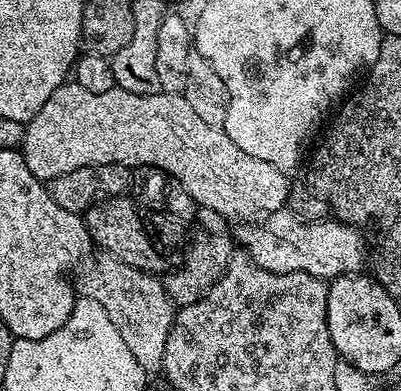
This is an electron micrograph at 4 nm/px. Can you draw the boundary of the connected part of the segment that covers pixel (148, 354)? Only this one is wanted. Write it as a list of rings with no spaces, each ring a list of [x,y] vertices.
[[[102,254],[100,258],[82,273],[81,283],[79,279],[80,294],[91,301],[99,301],[99,305],[103,305],[103,309],[107,309],[111,325],[115,325],[115,329],[119,329],[119,337],[123,337],[123,345],[127,345],[127,349],[131,349],[131,357],[135,357],[135,361],[139,361],[139,365],[146,373],[160,372],[165,366],[167,333],[170,332],[177,312],[175,304],[165,291],[164,282],[156,274],[135,269],[131,265],[119,261],[114,255]]]

